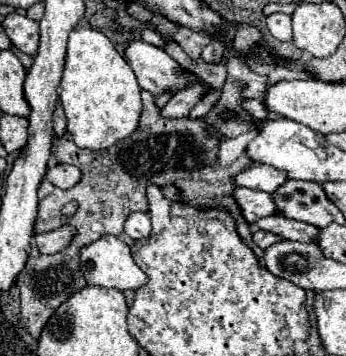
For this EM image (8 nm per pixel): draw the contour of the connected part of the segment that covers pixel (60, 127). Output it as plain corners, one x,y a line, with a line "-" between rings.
57,103
57,107
55,107
55,117
53,117
53,121
55,121
53,131
55,131
57,137
61,137
61,135
67,131
67,119
65,119
65,113
63,113
61,103

